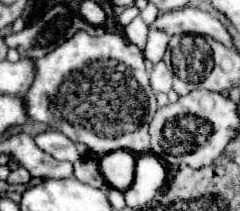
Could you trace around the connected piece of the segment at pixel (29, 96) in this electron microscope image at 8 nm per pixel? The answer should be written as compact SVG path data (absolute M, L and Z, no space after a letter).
M78 32L74 38L52 50L48 56L38 58L38 72L32 88L22 94L32 120L46 122L52 128L66 134L72 142L86 144L96 154L108 154L114 150L130 150L136 154L150 152L148 124L156 112L156 96L148 82L144 56L140 48L118 34L90 36Z

